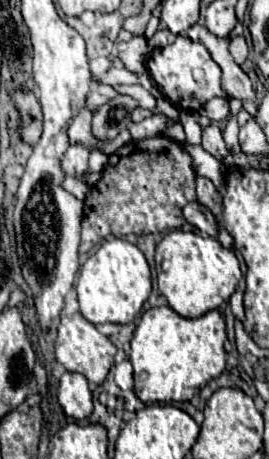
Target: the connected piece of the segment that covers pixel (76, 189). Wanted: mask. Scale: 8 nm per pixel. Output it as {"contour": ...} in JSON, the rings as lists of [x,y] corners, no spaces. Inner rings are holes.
{"contour":[[[66,177],[62,182],[62,186],[81,201],[84,201],[84,198],[90,190],[89,186],[72,177]]]}

